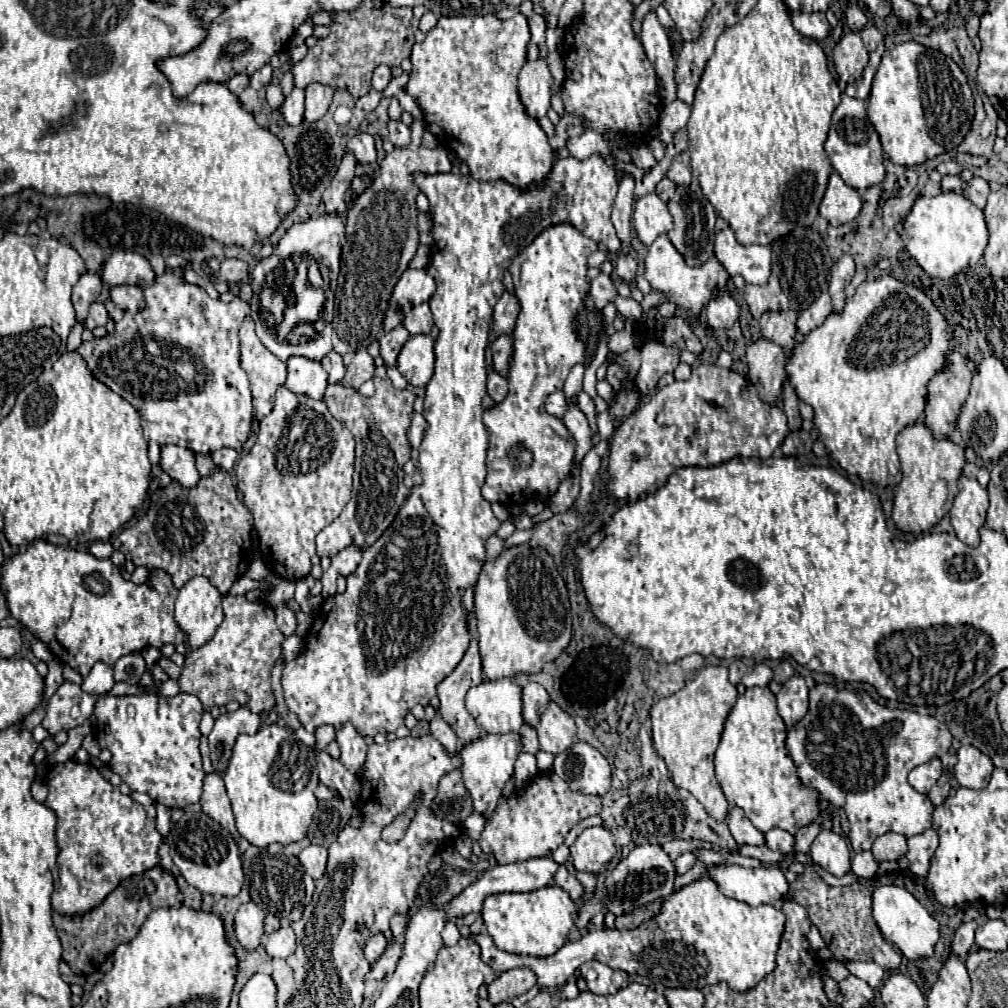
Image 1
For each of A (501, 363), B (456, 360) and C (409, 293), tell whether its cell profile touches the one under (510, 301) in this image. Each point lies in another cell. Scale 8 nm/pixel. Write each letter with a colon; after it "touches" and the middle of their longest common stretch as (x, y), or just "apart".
A: touches (502, 335)
B: touches (492, 311)
C: apart

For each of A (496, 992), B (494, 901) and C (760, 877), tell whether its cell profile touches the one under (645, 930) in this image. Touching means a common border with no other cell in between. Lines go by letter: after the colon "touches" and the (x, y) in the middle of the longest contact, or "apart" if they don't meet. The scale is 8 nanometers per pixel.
A: touches (524, 968)
B: touches (522, 954)
C: touches (733, 898)

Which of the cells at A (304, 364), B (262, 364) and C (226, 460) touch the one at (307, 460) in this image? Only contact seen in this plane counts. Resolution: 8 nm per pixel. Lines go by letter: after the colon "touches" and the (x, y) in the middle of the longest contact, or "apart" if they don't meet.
A: touches (301, 393)
B: touches (273, 403)
C: touches (237, 461)

